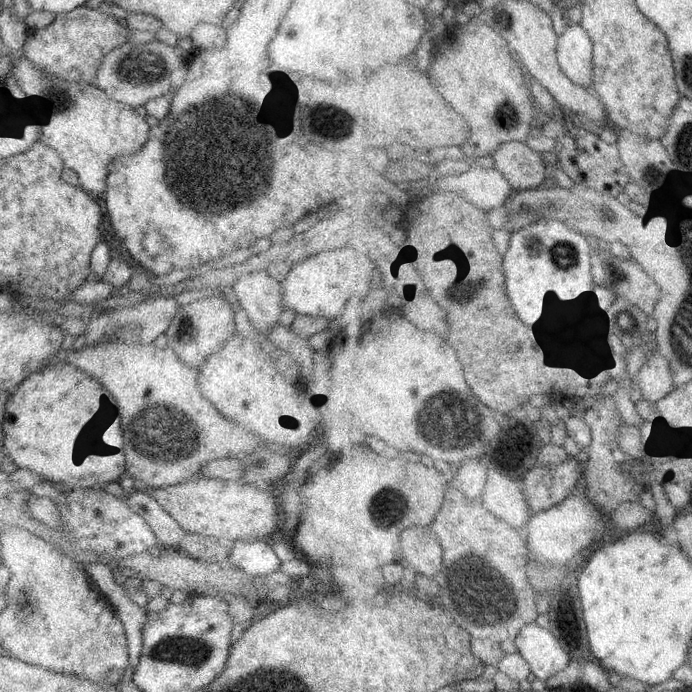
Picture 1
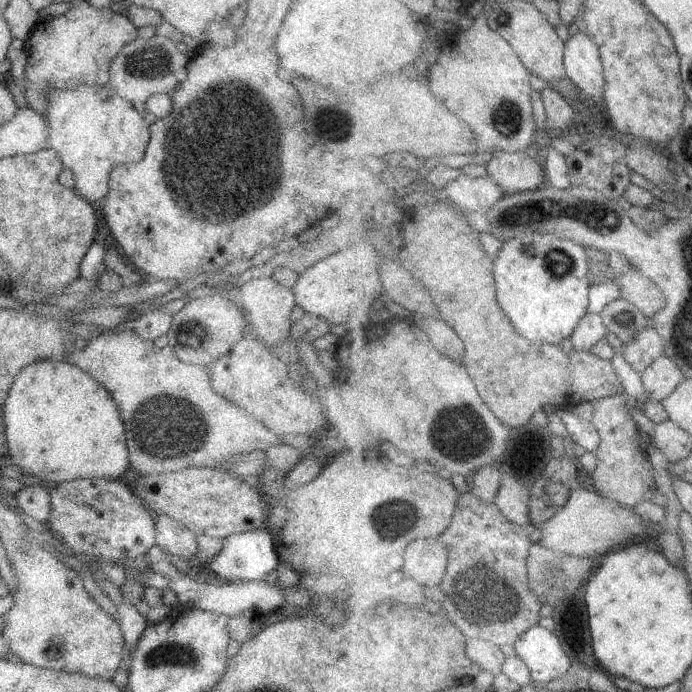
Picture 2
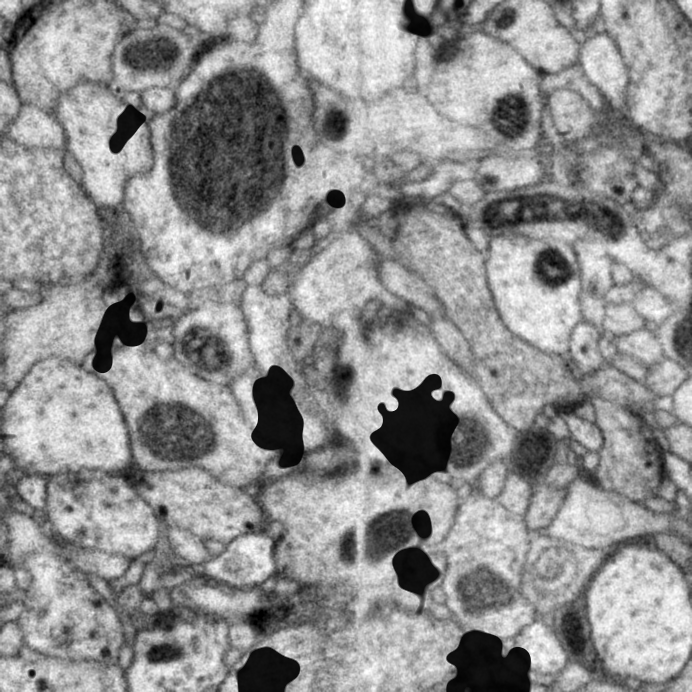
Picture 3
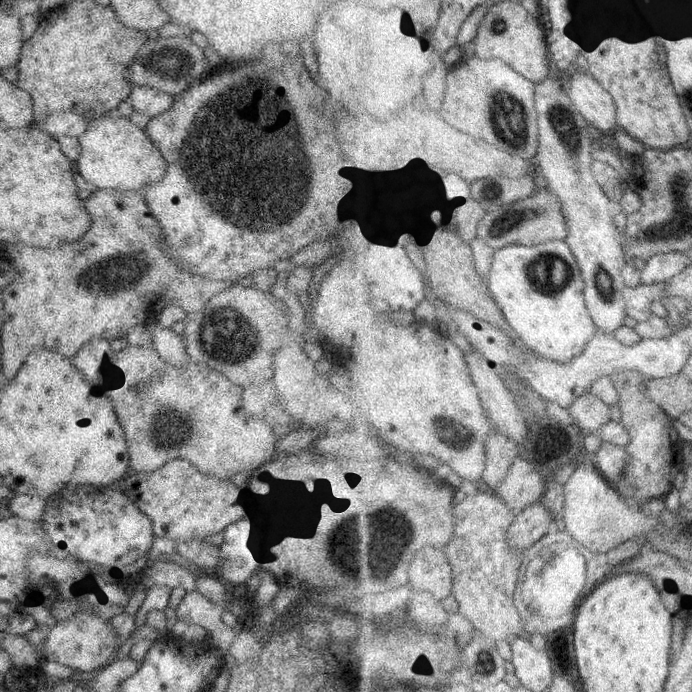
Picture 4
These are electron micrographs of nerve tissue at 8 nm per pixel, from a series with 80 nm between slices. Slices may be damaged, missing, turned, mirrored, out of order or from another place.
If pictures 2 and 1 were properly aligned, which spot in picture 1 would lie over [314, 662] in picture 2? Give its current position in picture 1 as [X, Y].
[318, 655]

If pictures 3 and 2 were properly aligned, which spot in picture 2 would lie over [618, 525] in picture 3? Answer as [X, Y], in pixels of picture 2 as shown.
[619, 532]

